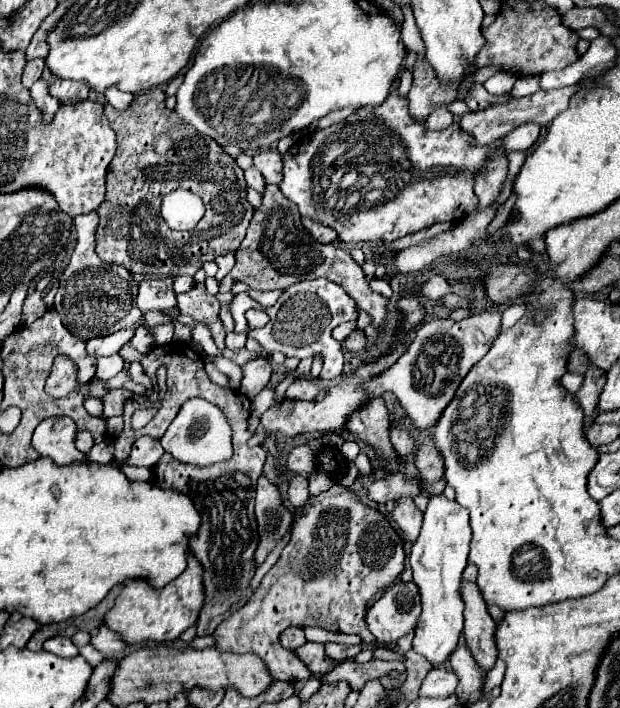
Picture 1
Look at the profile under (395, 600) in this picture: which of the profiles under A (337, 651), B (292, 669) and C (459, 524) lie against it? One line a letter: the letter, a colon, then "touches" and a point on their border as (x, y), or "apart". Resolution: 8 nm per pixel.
A: apart
B: touches (369, 607)
C: touches (419, 602)

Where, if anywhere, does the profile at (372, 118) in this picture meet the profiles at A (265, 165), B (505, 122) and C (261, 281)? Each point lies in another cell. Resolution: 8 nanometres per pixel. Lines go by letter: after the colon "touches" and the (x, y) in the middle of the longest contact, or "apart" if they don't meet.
A: touches (282, 169)
B: touches (471, 138)
C: touches (290, 199)

